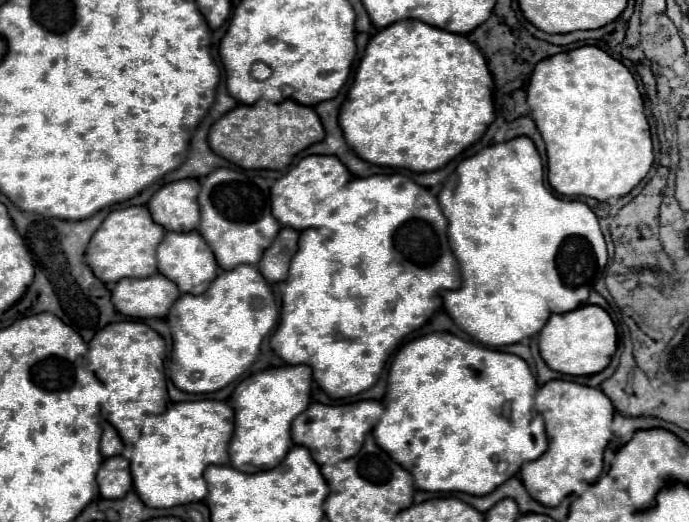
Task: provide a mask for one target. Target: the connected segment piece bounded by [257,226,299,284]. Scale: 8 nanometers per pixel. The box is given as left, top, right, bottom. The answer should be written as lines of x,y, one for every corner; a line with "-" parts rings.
281,228
275,242
265,250
259,266
259,272
267,278
267,282
281,282
287,278
289,262
297,250
297,238
299,232
293,228

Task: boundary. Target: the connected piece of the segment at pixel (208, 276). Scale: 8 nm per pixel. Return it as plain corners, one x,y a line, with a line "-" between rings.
197,230
191,232
165,232
163,242
157,248
157,268
163,276
171,278
183,294
203,294
211,280
217,276
217,262
211,248

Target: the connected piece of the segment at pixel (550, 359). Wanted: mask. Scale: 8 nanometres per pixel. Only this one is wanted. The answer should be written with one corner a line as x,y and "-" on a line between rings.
583,304
567,314
553,314
537,340
545,364
567,376
591,376
601,372
617,350
617,330
611,316
601,306
591,304

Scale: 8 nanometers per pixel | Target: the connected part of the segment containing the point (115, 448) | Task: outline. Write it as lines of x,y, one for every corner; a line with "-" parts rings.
103,422
103,442
101,442
101,454
105,458
109,456
115,456
115,454
121,454
125,448
123,440
119,438
117,430
109,424
109,422

